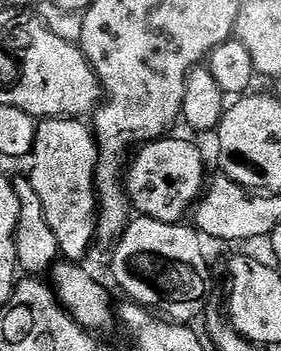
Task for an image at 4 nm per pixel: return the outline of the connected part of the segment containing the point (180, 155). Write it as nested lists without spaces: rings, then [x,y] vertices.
[[[170,139],[151,140],[133,153],[124,173],[124,191],[131,209],[137,215],[156,218],[156,222],[180,224],[191,215],[192,209],[202,199],[202,194],[208,187],[208,175],[206,176],[206,164],[202,161],[202,152],[192,141]]]

